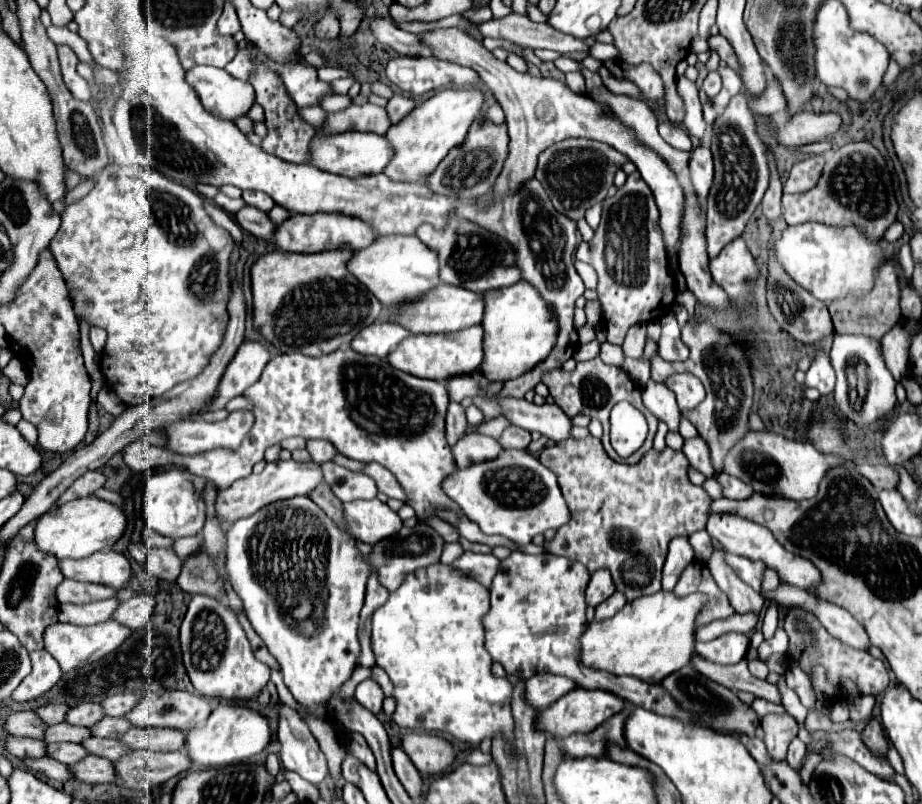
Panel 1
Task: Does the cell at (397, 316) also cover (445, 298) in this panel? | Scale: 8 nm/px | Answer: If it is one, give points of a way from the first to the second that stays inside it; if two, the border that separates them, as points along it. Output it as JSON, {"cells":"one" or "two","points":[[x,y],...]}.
{"cells":"one","points":[[430,303]]}

